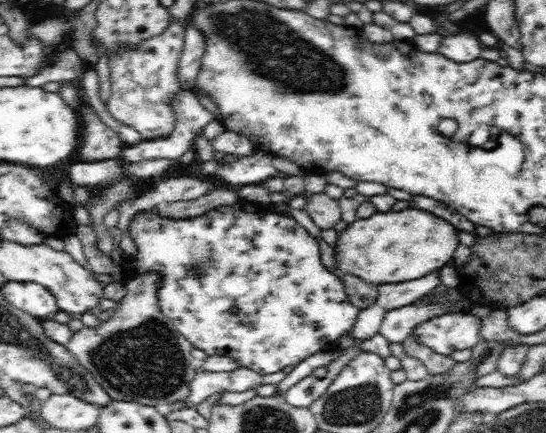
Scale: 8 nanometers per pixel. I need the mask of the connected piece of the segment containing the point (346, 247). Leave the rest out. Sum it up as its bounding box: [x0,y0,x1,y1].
[334,206,460,284]

